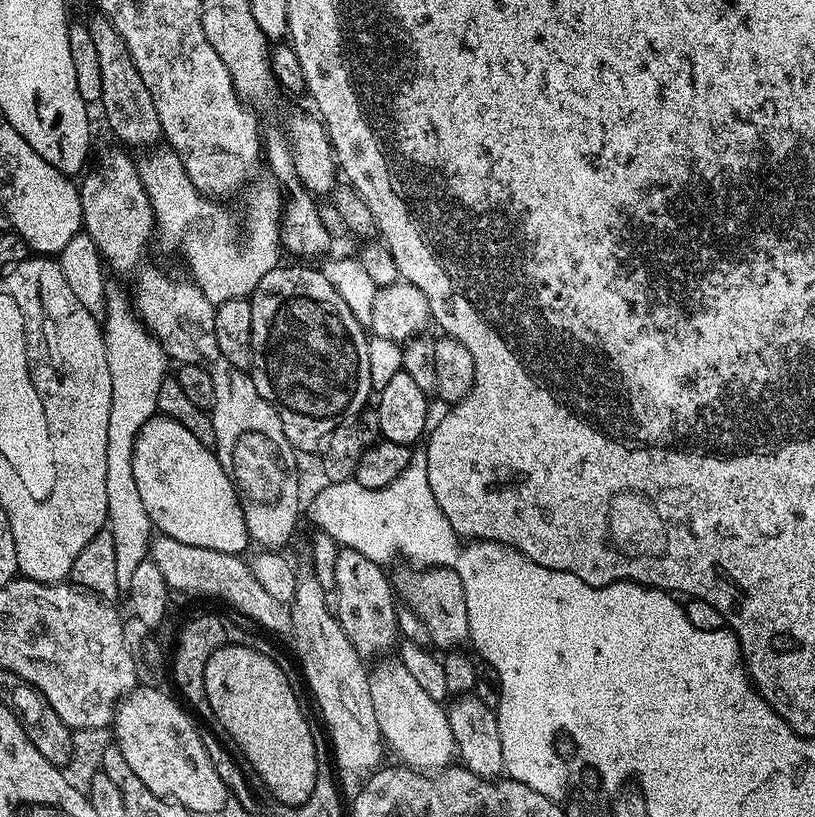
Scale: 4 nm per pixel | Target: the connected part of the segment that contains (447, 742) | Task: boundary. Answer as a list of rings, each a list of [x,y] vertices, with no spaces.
[[[388,664],[382,665],[368,684],[368,700],[372,703],[372,716],[376,719],[375,731],[389,749],[392,747],[393,754],[405,769],[417,774],[430,774],[434,768],[447,769],[456,752],[447,711],[418,686],[403,664],[393,664],[393,668]]]

